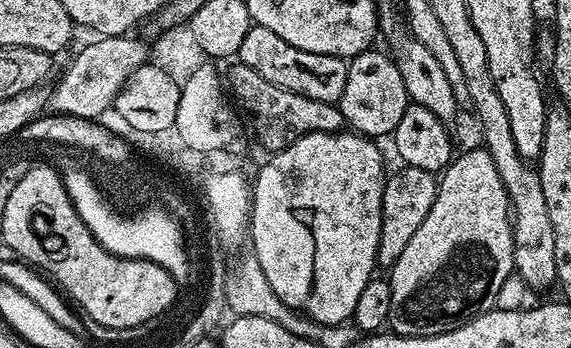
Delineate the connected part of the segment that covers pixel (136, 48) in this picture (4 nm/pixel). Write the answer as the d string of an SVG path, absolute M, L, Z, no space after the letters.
M137 35L98 36L91 44L86 44L74 56L74 61L66 68L66 73L58 80L58 85L49 89L46 107L60 116L79 116L98 120L106 111L114 108L118 91L126 85L126 80L137 68L148 60L148 44L145 39L137 40Z

